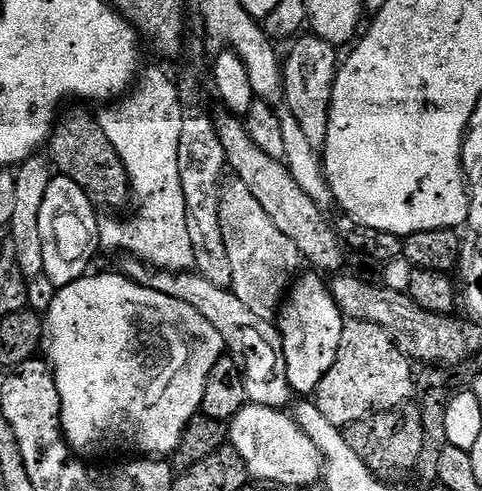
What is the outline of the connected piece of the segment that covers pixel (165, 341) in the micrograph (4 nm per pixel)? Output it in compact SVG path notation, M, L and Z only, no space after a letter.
M119 271L100 273L97 277L85 275L74 283L61 285L55 290L52 302L48 305L48 313L44 317L44 339L46 342L46 360L52 371L52 378L56 381L60 396L60 428L64 431L64 440L68 442L73 454L80 453L112 453L115 449L129 449L132 455L147 455L152 459L164 459L175 453L186 427L192 418L200 413L202 391L206 387L206 375L218 363L220 357L225 356L226 350L222 335L190 303L182 303L178 299L170 299L170 295L162 295L153 289L147 289L125 277Z

